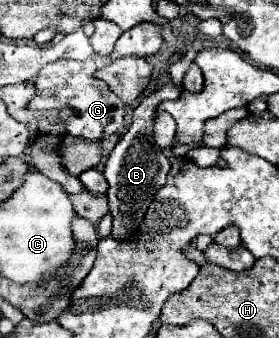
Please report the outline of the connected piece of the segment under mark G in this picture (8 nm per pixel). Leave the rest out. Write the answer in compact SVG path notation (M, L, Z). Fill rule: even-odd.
M56 60L46 64L32 82L36 84L38 94L32 98L32 110L58 108L60 118L66 122L66 132L84 140L102 140L112 132L122 130L124 122L124 102L98 78L94 72L102 66L102 60Z

